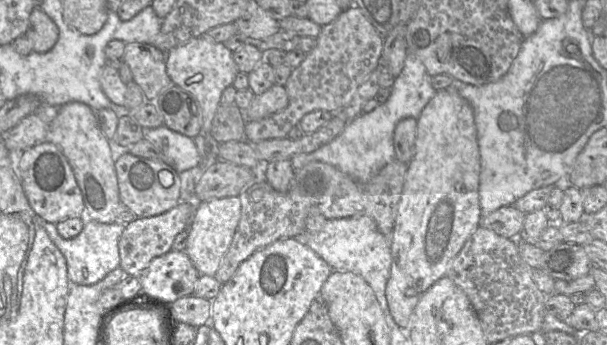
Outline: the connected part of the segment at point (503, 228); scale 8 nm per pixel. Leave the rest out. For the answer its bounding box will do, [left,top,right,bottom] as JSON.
[479,205,525,239]

